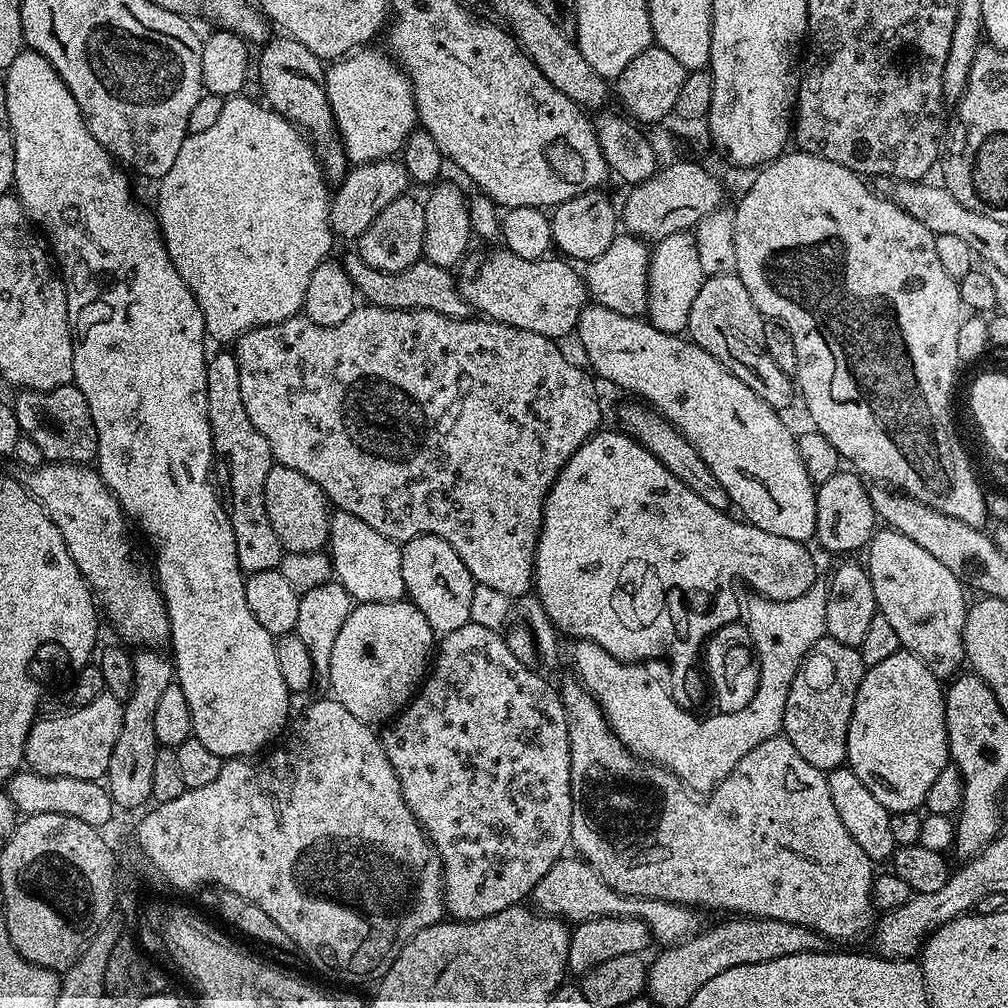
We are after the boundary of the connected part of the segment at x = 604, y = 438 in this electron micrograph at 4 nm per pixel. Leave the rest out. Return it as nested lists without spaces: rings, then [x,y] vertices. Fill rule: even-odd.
[[[623,430],[616,432],[597,431],[591,436],[576,453],[570,458],[560,471],[560,477],[556,479],[552,492],[544,503],[544,521],[540,527],[540,537],[536,547],[536,578],[534,581],[535,595],[540,595],[539,607],[543,608],[548,619],[556,625],[561,633],[569,632],[576,640],[593,640],[598,646],[602,646],[614,658],[629,662],[646,662],[650,658],[648,650],[642,646],[642,634],[640,626],[644,620],[644,604],[654,614],[654,620],[674,620],[672,616],[672,604],[680,604],[680,596],[688,596],[688,588],[720,588],[720,580],[748,580],[752,576],[752,560],[760,560],[764,556],[764,548],[772,548],[772,592],[773,600],[793,600],[802,598],[811,588],[817,587],[816,560],[808,549],[807,543],[794,538],[782,538],[781,536],[766,536],[760,533],[758,526],[745,522],[735,515],[729,514],[722,509],[714,509],[710,502],[698,498],[686,482],[674,478],[650,450],[642,447],[633,436],[628,436]]]

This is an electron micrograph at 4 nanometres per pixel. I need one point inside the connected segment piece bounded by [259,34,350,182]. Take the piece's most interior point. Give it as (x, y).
(292, 79)

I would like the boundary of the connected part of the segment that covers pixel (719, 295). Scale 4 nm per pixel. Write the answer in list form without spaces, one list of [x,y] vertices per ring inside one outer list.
[[[709,276],[690,309],[686,332],[693,344],[709,352],[718,362],[722,362],[722,366],[726,366],[726,370],[746,382],[746,386],[750,386],[762,402],[771,408],[785,410],[791,406],[792,399],[797,399],[798,392],[793,377],[778,370],[774,358],[770,358],[770,350],[766,350],[765,323],[765,317],[754,306],[739,276]]]

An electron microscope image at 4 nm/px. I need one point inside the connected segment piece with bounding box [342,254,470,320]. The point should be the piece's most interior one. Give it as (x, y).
(424, 286)

